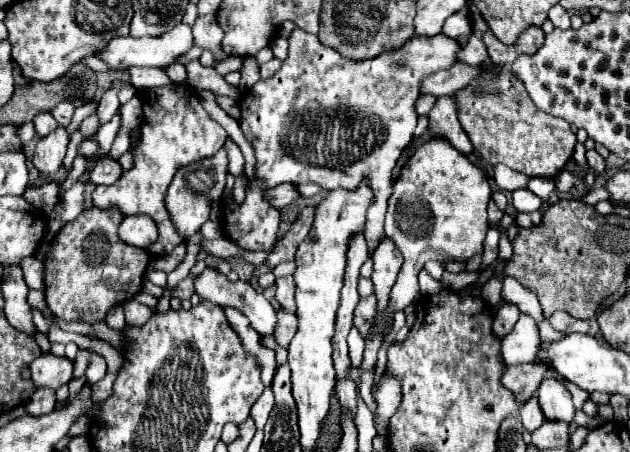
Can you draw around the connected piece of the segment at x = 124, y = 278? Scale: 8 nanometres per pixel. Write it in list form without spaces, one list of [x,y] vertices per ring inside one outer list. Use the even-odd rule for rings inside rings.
[[[88,208],[76,220],[68,222],[50,242],[50,250],[44,256],[44,290],[46,290],[46,304],[54,316],[66,322],[96,324],[102,322],[106,312],[112,310],[116,304],[124,304],[132,300],[142,290],[142,280],[150,264],[150,256],[146,256],[144,250],[124,244],[118,238],[120,220],[122,220],[122,212],[114,208],[110,210]]]

